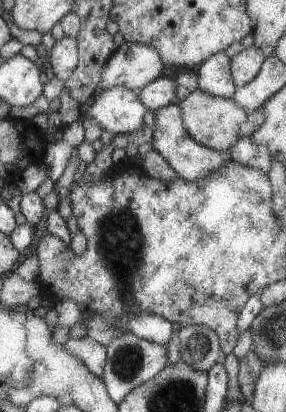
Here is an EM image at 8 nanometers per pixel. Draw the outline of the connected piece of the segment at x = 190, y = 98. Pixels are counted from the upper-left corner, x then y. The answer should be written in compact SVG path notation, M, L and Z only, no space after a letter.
M194 71L181 73L175 80L178 85L178 95L174 103L179 103L182 109L185 129L189 135L205 147L222 152L231 149L241 138L241 125L248 119L246 109L233 98L215 97L199 87L199 74Z

